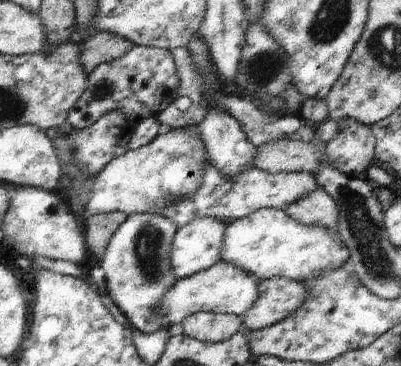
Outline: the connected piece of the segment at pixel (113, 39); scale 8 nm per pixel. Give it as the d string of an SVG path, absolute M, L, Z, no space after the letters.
M99 32L82 41L79 48L81 48L79 62L83 64L83 70L90 73L100 64L125 56L133 48L133 44L121 36L115 36L109 32Z

